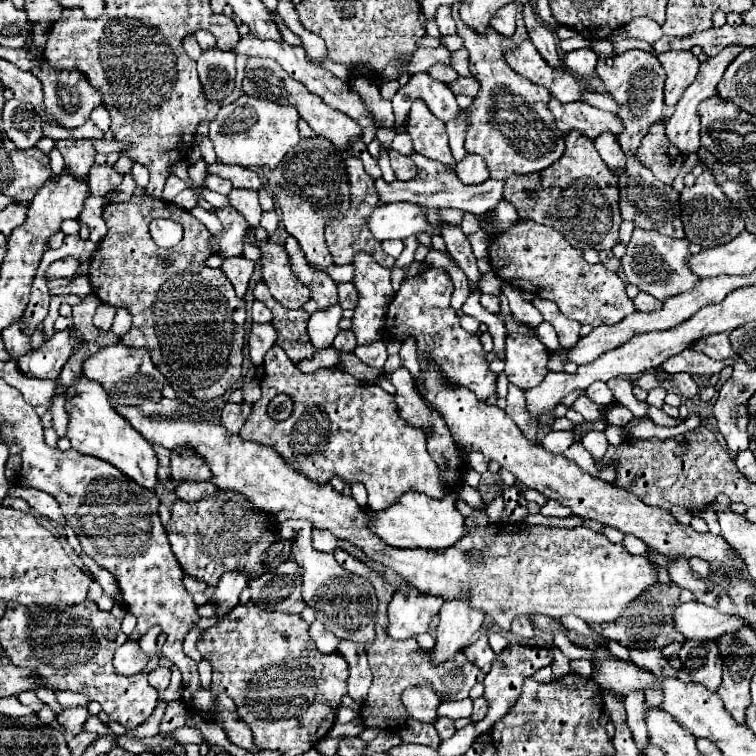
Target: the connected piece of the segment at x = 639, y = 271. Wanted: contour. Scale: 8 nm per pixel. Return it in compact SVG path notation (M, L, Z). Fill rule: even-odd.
M633 229L631 243L627 245L627 253L621 259L625 281L639 287L641 291L657 297L657 299L667 299L671 295L689 291L699 283L691 271L687 271L687 255L689 253L687 239L673 239L667 235L661 235L659 231L647 231L647 229Z

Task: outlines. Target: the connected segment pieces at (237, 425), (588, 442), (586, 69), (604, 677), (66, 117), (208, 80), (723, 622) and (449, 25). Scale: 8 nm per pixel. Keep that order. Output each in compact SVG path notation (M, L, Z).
M227 403L223 407L223 415L221 415L221 423L223 427L227 427L227 431L237 433L241 429L241 425L245 423L247 415L251 413L251 405L247 403Z
M589 431L589 433L581 439L581 443L583 443L583 445L589 449L589 453L595 457L597 469L605 469L605 465L601 463L601 459L605 457L603 453L605 453L607 447L609 447L609 441L607 441L605 433L601 433L601 431Z
M577 49L565 55L565 65L579 77L591 77L595 71L597 55L591 49Z
M595 651L595 665L597 673L593 679L603 687L603 689L615 689L621 695L627 695L627 691L637 691L637 689L647 689L655 677L649 671L641 671L633 663L625 663L619 659L613 659L609 651Z
M37 57L33 63L31 73L43 83L43 91L45 91L45 111L47 115L51 115L59 125L63 127L81 127L87 119L89 113L103 103L103 95L99 93L99 89L95 89L89 79L79 71L79 69L71 69L71 71L57 71L53 67L47 65L47 61L43 57Z
M217 47L203 51L197 59L203 91L211 101L223 101L235 87L235 53Z
M699 601L681 603L675 607L675 627L687 637L697 641L713 641L727 633L737 635L741 629L751 627L749 621L739 615L727 615L719 609L707 607Z
M447 5L439 7L435 19L437 19L441 35L455 35L457 33L457 27L455 27L455 21L453 21L453 15L451 15L451 7L447 7Z

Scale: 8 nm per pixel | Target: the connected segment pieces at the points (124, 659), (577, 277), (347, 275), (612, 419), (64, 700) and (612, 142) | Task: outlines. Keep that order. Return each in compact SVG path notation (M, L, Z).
M123 645L117 649L113 665L119 675L135 675L147 665L147 655L139 645Z
M517 221L507 231L491 237L489 261L499 279L557 303L563 315L579 323L591 327L615 325L635 311L619 275L607 271L601 263L589 265L583 253L575 251L553 227L543 227L535 221Z
M352 264L343 266L334 265L327 269L327 273L336 284L351 282L354 275L354 267Z
M611 405L603 417L605 425L615 425L615 427L625 427L631 419L633 419L633 413L623 405Z
M54 691L54 695L57 699L57 701L62 705L62 707L86 707L88 703L90 702L86 696L79 694L79 693L73 693L71 691Z
M601 135L599 139L595 139L595 147L601 155L601 159L605 161L605 165L617 173L617 171L623 171L625 173L625 167L627 167L627 157L625 153L621 151L617 139L613 135Z

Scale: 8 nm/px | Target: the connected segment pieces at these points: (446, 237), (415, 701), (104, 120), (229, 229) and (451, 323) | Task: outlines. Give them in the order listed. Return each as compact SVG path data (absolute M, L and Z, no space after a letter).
M443 223L441 225L441 237L447 245L447 251L449 255L457 261L457 265L463 269L463 273L467 275L469 283L471 285L479 285L479 269L477 269L477 259L471 251L471 245L467 241L467 237L463 235L461 227L459 225L449 225L449 223Z
M411 687L403 693L403 705L411 719L421 723L435 723L439 719L437 707L441 705L441 697L429 687Z
M97 107L97 109L91 113L91 121L93 121L99 129L103 129L103 131L109 131L109 127L111 127L111 117L109 117L109 113L107 113L105 107Z
M231 205L215 209L213 213L219 217L223 233L219 237L211 237L209 249L221 257L243 255L243 235L247 233L247 223L243 223L243 217Z
M431 267L429 271L423 271L415 277L405 279L389 305L389 311L385 317L385 331L397 341L405 341L407 337L413 337L417 341L419 365L423 367L423 353L429 355L433 363L439 367L447 383L467 387L469 391L477 395L479 401L497 397L497 391L495 391L497 379L491 373L489 363L485 361L487 355L481 349L479 335L467 333L459 325L459 317L455 309L451 309L449 305L451 293L453 293L453 281L445 269Z

